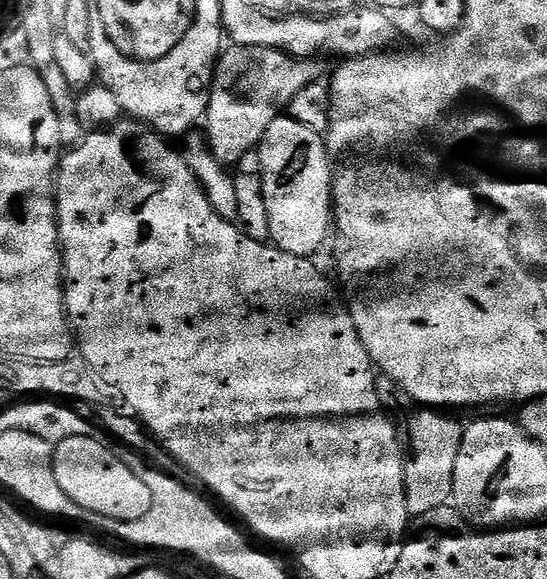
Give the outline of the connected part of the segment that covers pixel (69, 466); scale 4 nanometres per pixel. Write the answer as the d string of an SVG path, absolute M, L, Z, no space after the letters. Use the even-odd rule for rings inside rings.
M72 436L72 440L57 443L54 446L56 481L72 501L80 504L80 508L112 520L135 522L152 508L152 492L148 492L144 480L140 480L140 476L136 476L136 472L132 472L132 468L108 447L106 442L84 436Z

